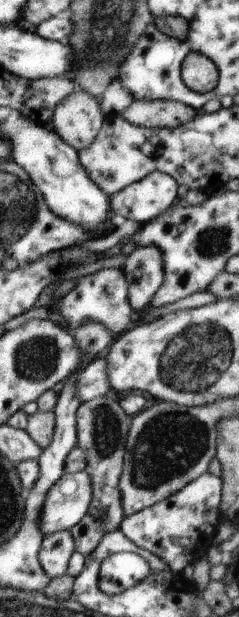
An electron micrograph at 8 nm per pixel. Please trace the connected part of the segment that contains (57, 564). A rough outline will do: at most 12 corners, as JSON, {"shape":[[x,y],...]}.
{"shape":[[68,530],[42,538],[38,559],[49,578],[65,575],[74,541]]}

